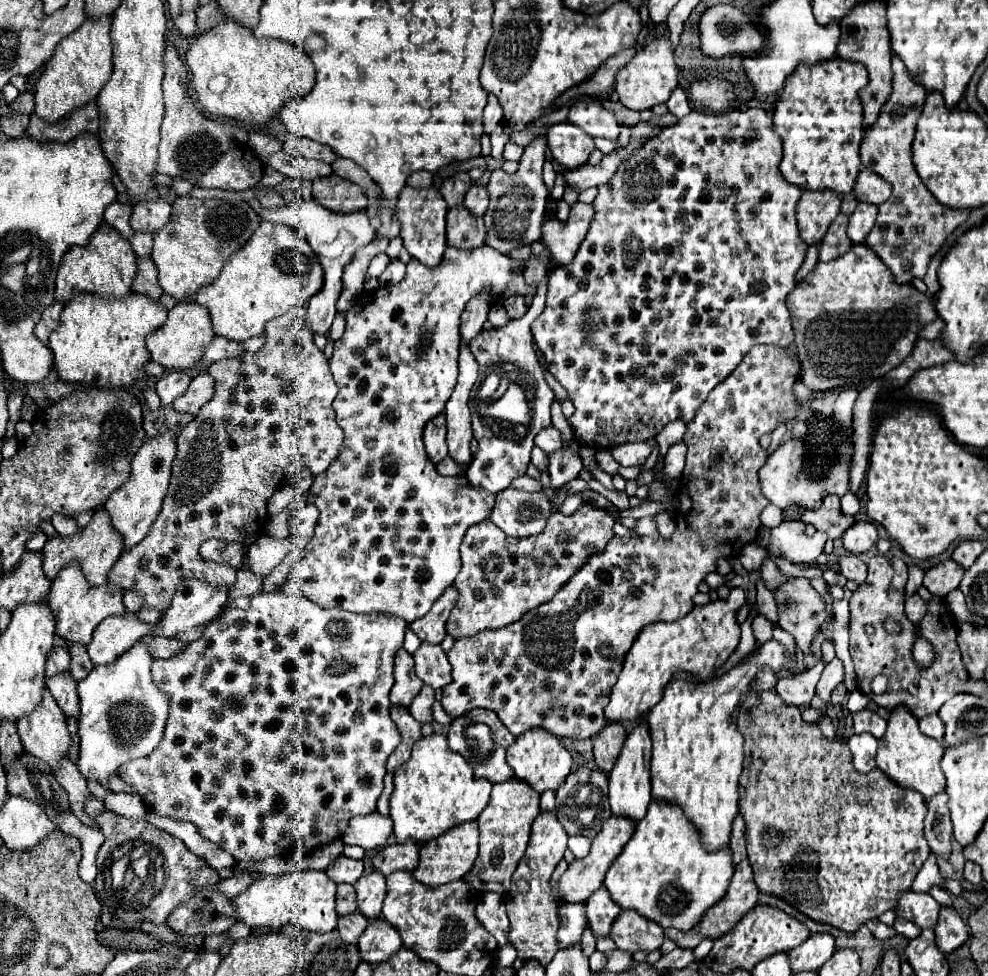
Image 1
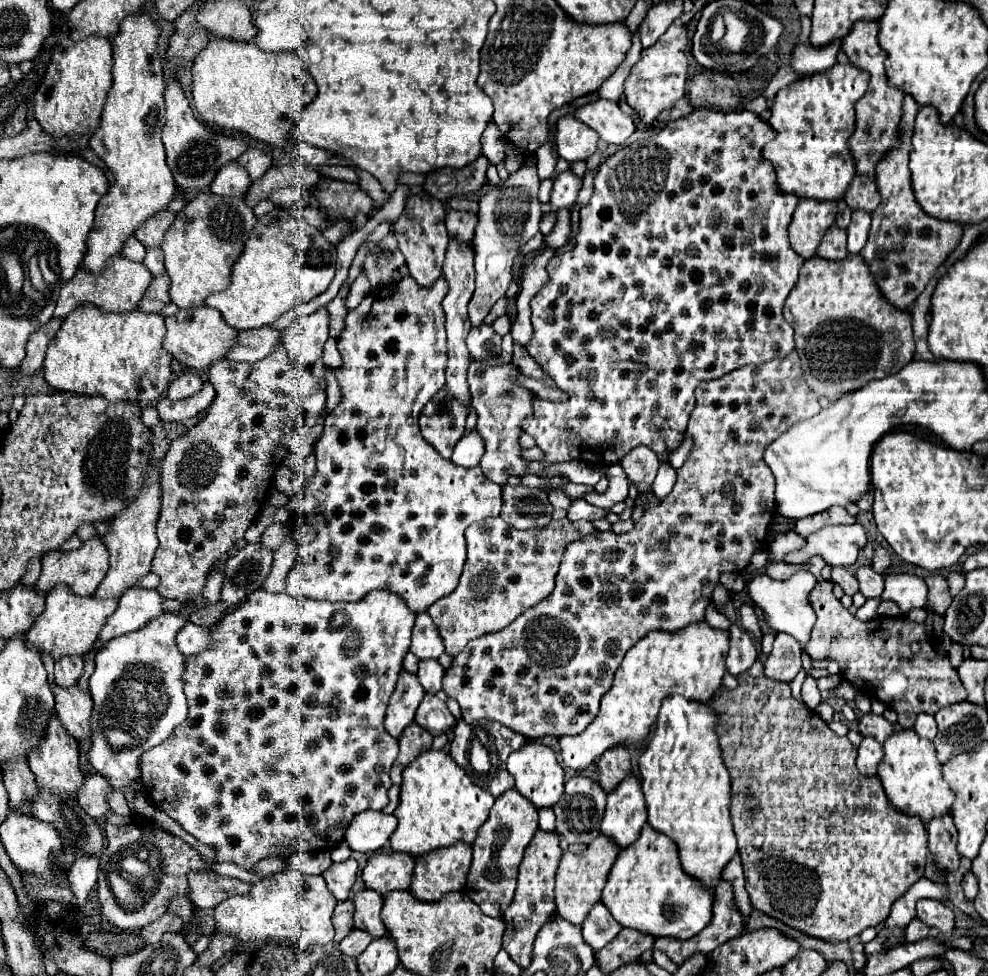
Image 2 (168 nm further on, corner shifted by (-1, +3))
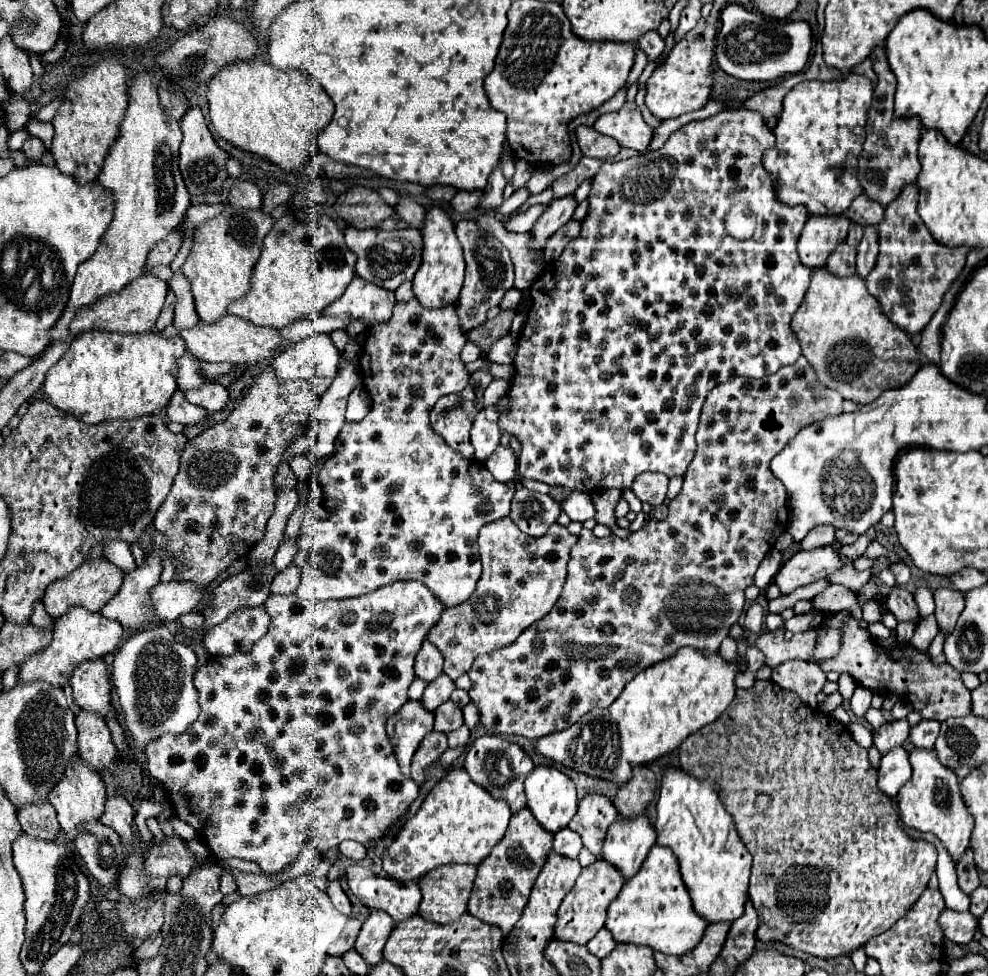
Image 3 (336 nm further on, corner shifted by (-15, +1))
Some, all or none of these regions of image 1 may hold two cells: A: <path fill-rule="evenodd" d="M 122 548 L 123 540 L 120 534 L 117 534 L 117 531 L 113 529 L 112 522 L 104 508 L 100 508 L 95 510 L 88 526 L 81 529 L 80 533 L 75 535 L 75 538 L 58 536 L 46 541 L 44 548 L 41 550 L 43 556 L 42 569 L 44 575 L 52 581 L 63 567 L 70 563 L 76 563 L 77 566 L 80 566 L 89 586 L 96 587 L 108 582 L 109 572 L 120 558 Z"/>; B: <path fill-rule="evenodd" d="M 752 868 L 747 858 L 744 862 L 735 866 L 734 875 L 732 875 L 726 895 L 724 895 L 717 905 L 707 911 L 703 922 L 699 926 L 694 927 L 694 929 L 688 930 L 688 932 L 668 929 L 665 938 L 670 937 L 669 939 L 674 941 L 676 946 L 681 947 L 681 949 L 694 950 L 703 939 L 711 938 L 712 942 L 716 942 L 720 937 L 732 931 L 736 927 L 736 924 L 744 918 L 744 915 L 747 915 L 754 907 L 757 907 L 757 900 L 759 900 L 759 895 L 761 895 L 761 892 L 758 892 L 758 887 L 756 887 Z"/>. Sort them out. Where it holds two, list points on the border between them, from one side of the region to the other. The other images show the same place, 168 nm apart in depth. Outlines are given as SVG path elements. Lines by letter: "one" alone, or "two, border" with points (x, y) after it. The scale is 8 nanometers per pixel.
A: one
B: one

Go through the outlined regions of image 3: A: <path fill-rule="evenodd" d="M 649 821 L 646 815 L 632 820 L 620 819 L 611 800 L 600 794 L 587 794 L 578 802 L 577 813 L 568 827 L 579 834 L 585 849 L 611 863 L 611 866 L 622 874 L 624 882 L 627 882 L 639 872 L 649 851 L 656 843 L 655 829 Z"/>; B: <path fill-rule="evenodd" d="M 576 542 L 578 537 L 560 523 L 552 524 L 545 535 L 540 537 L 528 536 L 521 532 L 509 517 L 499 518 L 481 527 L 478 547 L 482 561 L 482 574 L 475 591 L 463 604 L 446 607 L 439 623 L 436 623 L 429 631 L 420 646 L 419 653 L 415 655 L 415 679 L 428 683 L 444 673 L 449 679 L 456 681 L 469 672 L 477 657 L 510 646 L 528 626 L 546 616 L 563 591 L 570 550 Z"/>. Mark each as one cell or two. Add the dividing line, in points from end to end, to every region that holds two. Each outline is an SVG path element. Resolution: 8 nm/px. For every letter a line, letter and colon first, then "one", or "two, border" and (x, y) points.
A: two, border (620, 819), (616, 820), (607, 829), (599, 857)
B: two, border (426, 639), (442, 656), (443, 672)

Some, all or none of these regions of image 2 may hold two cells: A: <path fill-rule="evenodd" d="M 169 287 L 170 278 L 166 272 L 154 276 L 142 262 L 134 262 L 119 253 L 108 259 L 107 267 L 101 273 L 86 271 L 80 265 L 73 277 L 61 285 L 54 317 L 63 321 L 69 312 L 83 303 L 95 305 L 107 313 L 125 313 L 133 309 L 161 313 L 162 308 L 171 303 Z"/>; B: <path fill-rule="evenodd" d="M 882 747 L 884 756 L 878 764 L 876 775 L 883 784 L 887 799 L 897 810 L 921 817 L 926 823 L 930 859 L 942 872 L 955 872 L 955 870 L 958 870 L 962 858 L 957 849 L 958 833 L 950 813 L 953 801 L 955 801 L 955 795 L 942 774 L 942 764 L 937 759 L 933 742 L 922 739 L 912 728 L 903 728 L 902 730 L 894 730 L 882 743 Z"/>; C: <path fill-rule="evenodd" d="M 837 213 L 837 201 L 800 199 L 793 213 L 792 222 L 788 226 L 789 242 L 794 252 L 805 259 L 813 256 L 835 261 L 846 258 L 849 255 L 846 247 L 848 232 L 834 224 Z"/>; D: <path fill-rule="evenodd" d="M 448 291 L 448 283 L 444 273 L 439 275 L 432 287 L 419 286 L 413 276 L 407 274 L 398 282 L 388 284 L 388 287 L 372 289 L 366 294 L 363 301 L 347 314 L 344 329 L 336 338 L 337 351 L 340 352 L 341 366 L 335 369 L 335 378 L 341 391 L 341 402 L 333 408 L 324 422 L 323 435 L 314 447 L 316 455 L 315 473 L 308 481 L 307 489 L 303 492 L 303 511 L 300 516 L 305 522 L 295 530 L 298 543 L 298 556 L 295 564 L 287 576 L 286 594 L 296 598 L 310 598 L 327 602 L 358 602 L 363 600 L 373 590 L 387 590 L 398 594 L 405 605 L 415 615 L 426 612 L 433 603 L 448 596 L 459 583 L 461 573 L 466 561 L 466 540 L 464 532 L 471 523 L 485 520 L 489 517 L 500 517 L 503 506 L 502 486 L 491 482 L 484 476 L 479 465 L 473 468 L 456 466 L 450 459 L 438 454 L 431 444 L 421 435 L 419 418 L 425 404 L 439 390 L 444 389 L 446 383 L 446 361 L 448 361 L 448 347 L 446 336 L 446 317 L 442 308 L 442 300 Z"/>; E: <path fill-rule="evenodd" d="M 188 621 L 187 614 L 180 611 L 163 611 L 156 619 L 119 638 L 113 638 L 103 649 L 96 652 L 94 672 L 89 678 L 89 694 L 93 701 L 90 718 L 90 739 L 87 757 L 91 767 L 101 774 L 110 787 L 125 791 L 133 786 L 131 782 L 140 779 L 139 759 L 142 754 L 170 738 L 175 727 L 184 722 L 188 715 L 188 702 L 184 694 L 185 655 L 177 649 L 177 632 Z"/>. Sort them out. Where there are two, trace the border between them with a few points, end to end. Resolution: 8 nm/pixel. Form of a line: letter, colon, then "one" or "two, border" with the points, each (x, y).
A: two, border (152, 275), (138, 302), (138, 308)
B: two, border (949, 812), (946, 811), (941, 815), (935, 815), (925, 822)
C: two, border (833, 222), (826, 229), (816, 247), (816, 255)
D: one
E: one

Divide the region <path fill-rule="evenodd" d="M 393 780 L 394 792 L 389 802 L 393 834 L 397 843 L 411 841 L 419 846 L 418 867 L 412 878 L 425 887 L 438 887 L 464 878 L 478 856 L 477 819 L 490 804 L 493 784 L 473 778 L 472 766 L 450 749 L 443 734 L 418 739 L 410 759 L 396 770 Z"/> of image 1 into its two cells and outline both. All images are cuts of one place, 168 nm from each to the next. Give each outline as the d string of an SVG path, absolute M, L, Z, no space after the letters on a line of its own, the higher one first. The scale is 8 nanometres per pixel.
M445 735L422 737L412 747L411 757L394 774L394 792L389 802L389 816L397 843L414 842L418 846L439 838L462 823L477 822L488 807L493 784L473 778L472 766L449 747Z
M477 822L462 823L460 826L446 831L439 838L419 846L418 867L413 871L412 878L425 887L438 887L451 881L459 881L473 867L478 856L479 833Z

